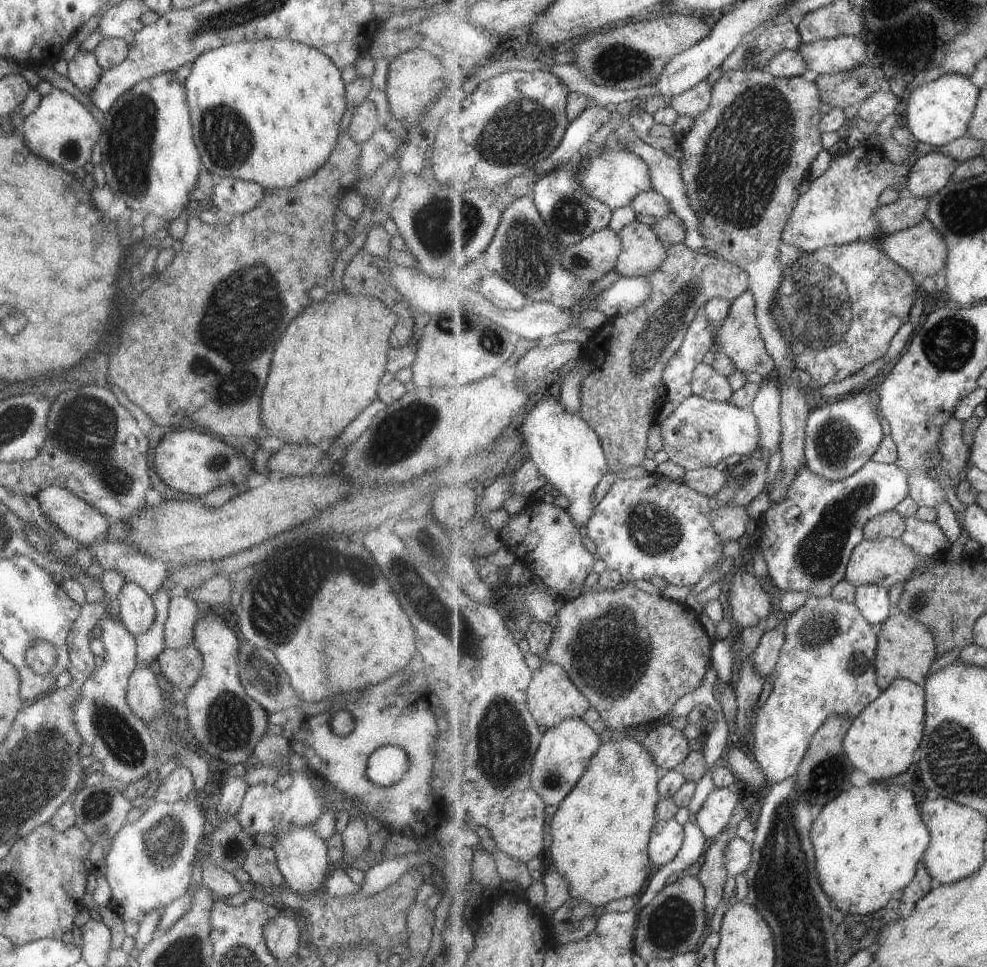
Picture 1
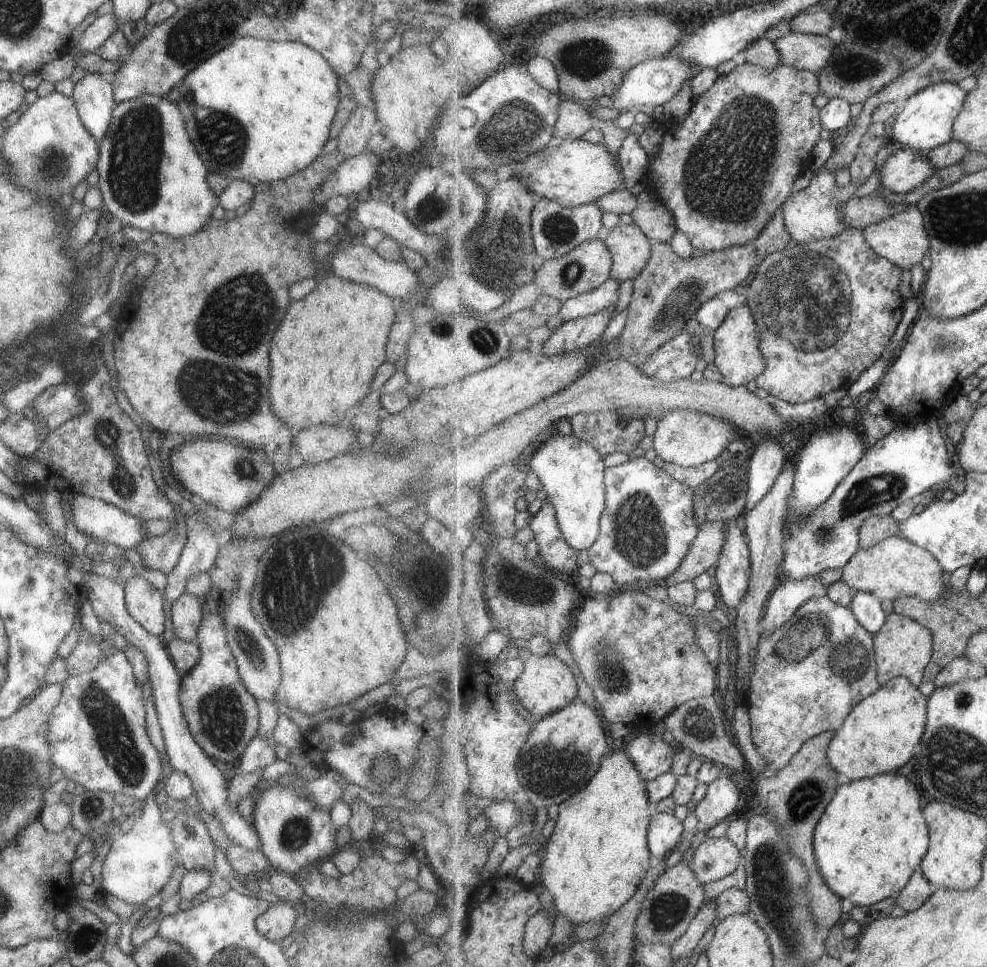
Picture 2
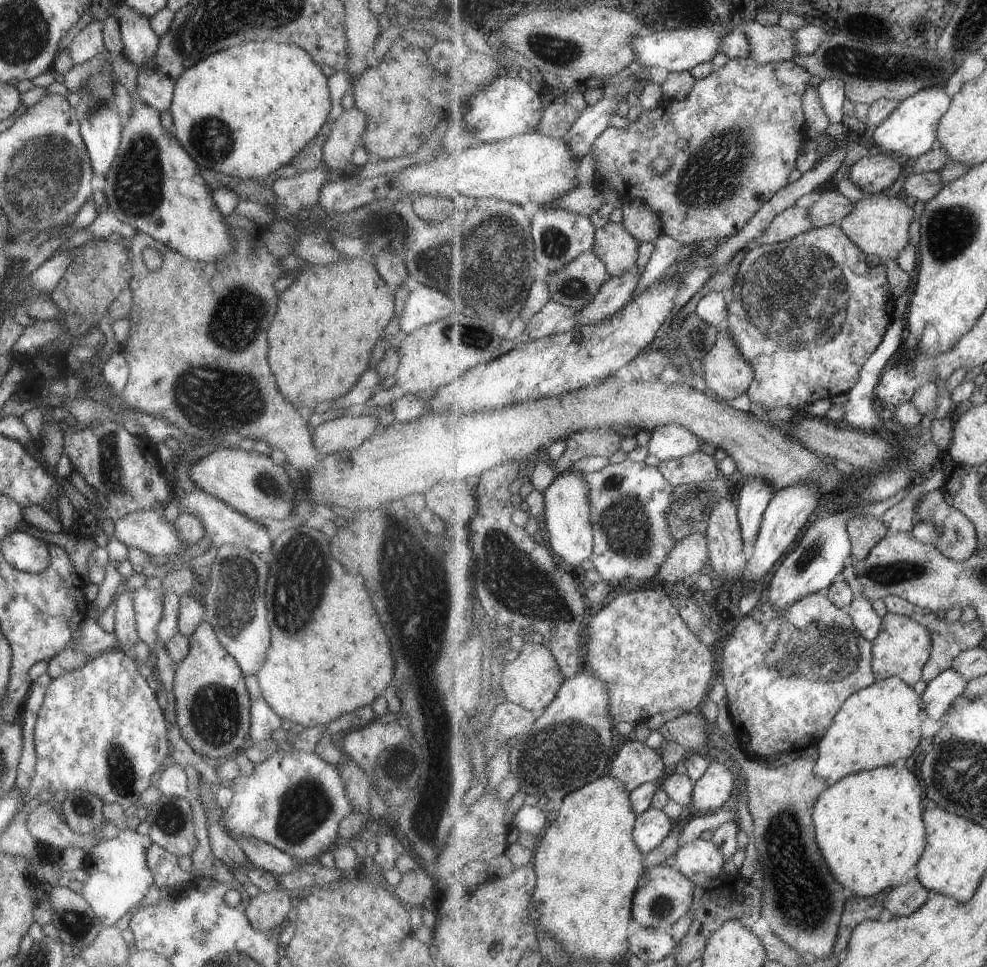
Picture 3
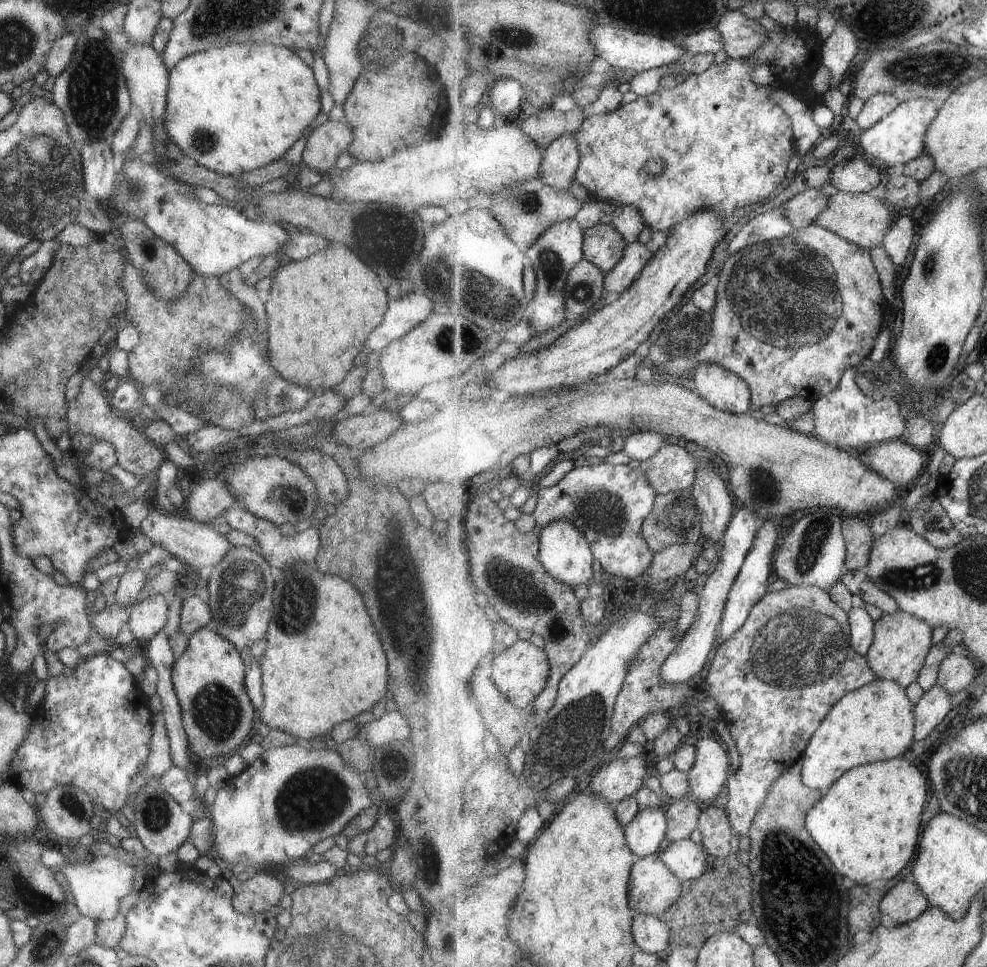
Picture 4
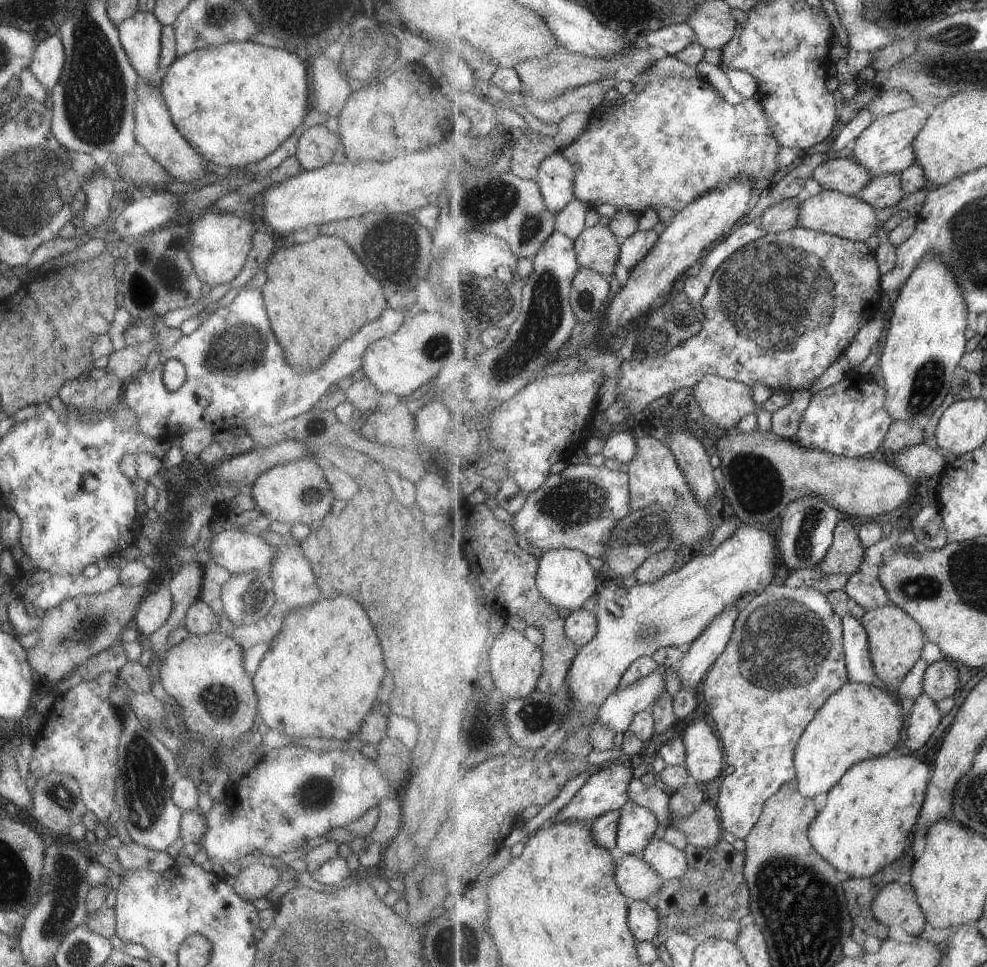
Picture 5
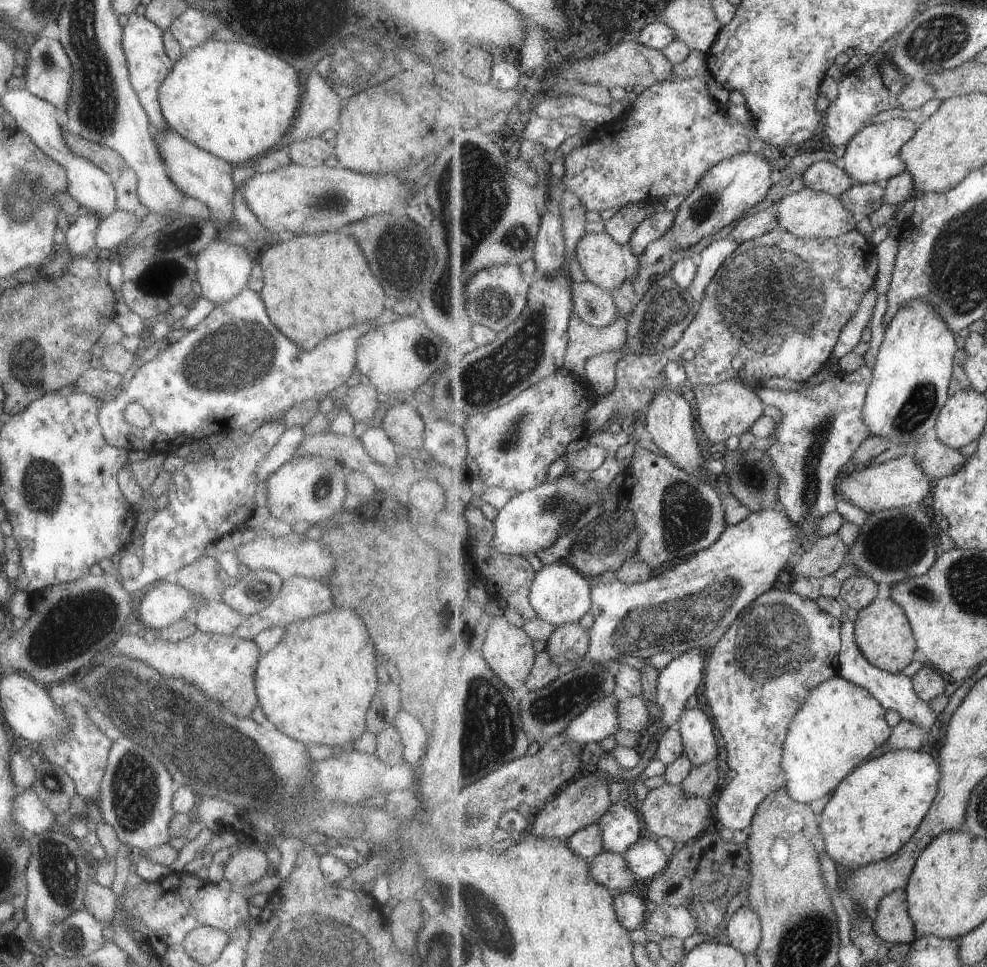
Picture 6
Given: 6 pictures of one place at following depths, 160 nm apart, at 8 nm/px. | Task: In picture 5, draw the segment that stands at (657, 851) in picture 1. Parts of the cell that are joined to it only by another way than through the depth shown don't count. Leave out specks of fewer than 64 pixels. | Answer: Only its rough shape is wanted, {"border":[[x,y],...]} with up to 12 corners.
{"border":[[629,801],[621,809],[618,852],[642,856],[660,818]]}

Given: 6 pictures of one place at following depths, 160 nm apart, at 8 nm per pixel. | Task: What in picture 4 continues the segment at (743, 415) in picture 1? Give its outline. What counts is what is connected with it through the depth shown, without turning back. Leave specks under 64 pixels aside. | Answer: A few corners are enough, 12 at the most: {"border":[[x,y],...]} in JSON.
{"border":[[657,432],[627,436],[621,452],[645,461],[670,446]]}

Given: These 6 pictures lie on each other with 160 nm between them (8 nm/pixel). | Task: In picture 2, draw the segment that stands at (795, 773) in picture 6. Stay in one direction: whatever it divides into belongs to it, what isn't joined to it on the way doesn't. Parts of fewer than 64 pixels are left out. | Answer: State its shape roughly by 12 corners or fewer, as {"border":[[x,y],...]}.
{"border":[[898,677],[853,706],[827,760],[859,781],[897,773],[928,698]]}

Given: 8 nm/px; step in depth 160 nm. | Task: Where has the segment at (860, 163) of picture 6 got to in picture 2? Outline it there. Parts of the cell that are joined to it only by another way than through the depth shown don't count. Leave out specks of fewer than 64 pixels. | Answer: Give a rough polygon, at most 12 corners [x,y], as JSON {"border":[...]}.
{"border":[[938,83],[890,122],[903,148],[929,153],[953,141],[967,92]]}

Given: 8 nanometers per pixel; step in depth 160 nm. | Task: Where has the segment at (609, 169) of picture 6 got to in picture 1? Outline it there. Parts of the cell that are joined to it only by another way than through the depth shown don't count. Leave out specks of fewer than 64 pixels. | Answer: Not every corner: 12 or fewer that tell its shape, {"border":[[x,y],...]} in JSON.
{"border":[[725,72],[679,141],[706,251],[750,274],[782,382],[780,501],[811,408],[774,315],[821,154],[813,76]]}

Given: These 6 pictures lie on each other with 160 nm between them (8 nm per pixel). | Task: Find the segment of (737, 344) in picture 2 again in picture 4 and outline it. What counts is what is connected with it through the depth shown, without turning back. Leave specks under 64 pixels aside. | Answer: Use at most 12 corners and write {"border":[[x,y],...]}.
{"border":[[719,364],[691,375],[695,391],[729,414],[753,408],[749,384]]}

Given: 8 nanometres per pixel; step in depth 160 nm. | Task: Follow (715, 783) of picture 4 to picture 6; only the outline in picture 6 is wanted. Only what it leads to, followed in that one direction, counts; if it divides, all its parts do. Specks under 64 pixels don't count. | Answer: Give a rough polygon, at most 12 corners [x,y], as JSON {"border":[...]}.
{"border":[[698,708],[680,718],[684,754],[694,767],[719,756],[715,726]]}

